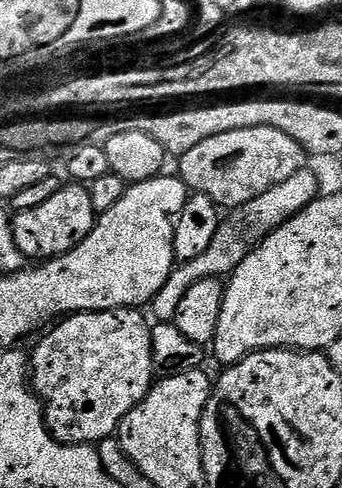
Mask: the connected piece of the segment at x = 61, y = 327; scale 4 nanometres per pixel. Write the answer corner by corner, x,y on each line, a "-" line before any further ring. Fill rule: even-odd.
140,308
74,313
54,324
38,343
33,357
31,353
31,385
45,406
45,421
56,441
63,445
93,445
105,441
120,430
125,416
153,388
153,331
141,313
144,312

